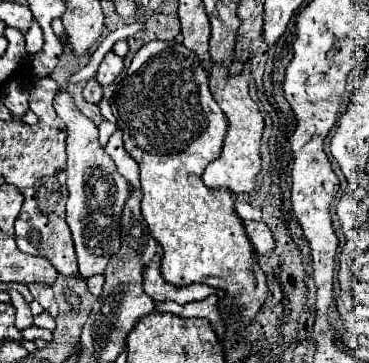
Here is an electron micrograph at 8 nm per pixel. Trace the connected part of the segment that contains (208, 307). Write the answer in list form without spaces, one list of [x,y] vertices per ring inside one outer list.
[[[209,295],[201,301],[193,301],[187,305],[179,305],[179,303],[157,303],[157,311],[167,311],[173,313],[177,317],[183,319],[207,319],[213,325],[215,335],[219,337],[219,341],[225,337],[225,321],[223,321],[223,313],[217,307],[217,297]]]

